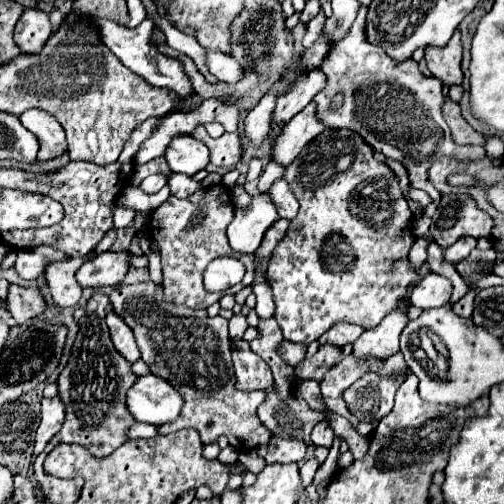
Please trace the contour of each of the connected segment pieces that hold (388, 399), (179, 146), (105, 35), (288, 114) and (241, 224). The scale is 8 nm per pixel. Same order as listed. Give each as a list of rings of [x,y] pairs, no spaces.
[[[368,372],[344,392],[344,402],[360,422],[380,422],[392,410],[394,394],[402,378],[404,376],[388,378]]]
[[[178,134],[170,140],[164,158],[174,172],[194,176],[198,170],[204,170],[208,160],[208,148],[190,134]]]
[[[150,18],[142,20],[136,28],[126,28],[126,26],[118,26],[116,22],[110,20],[98,20],[98,28],[102,32],[102,40],[104,44],[136,74],[140,74],[148,84],[152,86],[162,86],[162,88],[170,88],[176,94],[180,94],[182,98],[190,98],[194,96],[194,88],[192,82],[188,78],[188,74],[184,72],[184,66],[180,60],[162,54],[154,44],[152,44],[152,30],[154,30],[154,22]]]
[[[314,68],[314,72],[306,72],[306,76],[298,76],[298,80],[290,84],[290,88],[282,96],[278,96],[272,120],[276,124],[286,124],[292,116],[304,110],[314,94],[318,94],[324,86],[326,74],[320,68]]]
[[[266,194],[252,198],[248,210],[236,210],[236,216],[228,226],[230,248],[240,254],[254,254],[264,232],[276,222],[276,218],[278,212]]]

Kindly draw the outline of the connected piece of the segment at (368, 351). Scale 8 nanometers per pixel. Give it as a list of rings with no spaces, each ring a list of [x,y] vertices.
[[[404,302],[404,306],[390,312],[376,328],[364,330],[362,336],[354,342],[354,354],[386,358],[386,356],[392,356],[394,352],[398,352],[402,328],[410,322],[408,308],[410,308],[410,302]]]

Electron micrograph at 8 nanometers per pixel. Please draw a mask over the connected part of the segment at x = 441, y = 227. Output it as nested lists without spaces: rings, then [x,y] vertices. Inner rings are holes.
[[[446,194],[432,216],[430,236],[448,248],[462,236],[490,236],[492,224],[490,214],[480,210],[470,194]]]

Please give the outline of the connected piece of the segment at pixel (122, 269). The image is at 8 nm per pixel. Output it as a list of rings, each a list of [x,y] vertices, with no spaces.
[[[102,252],[90,262],[84,262],[76,272],[76,280],[82,288],[106,288],[118,286],[128,272],[128,258],[124,252]]]

